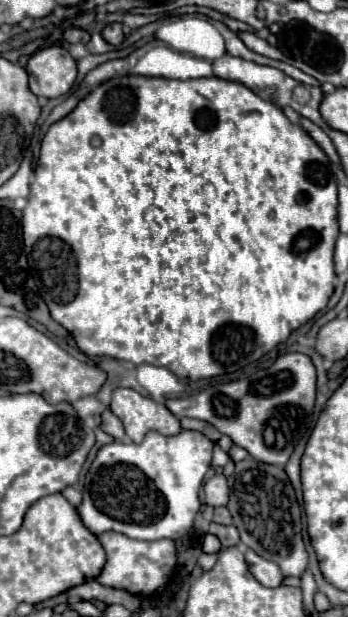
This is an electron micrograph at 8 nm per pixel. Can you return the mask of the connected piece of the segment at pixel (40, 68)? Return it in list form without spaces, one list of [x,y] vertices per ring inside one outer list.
[[[63,47],[35,53],[27,65],[29,87],[37,97],[61,97],[77,79],[77,61]]]

